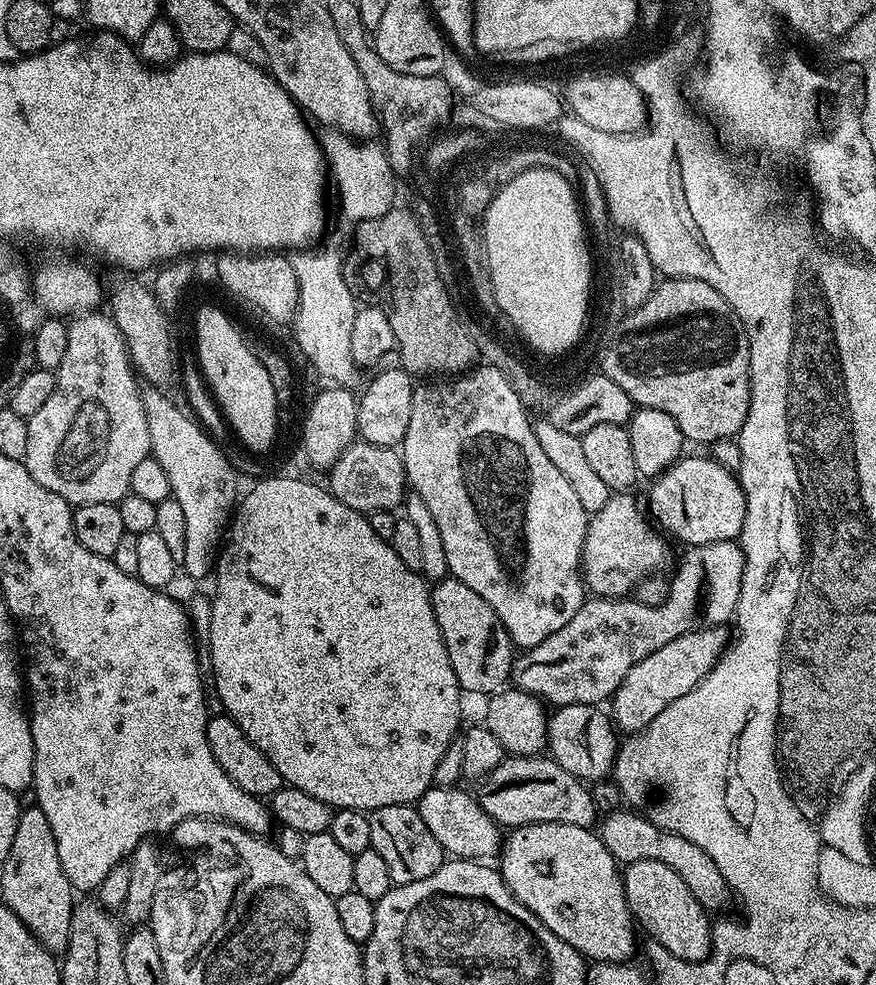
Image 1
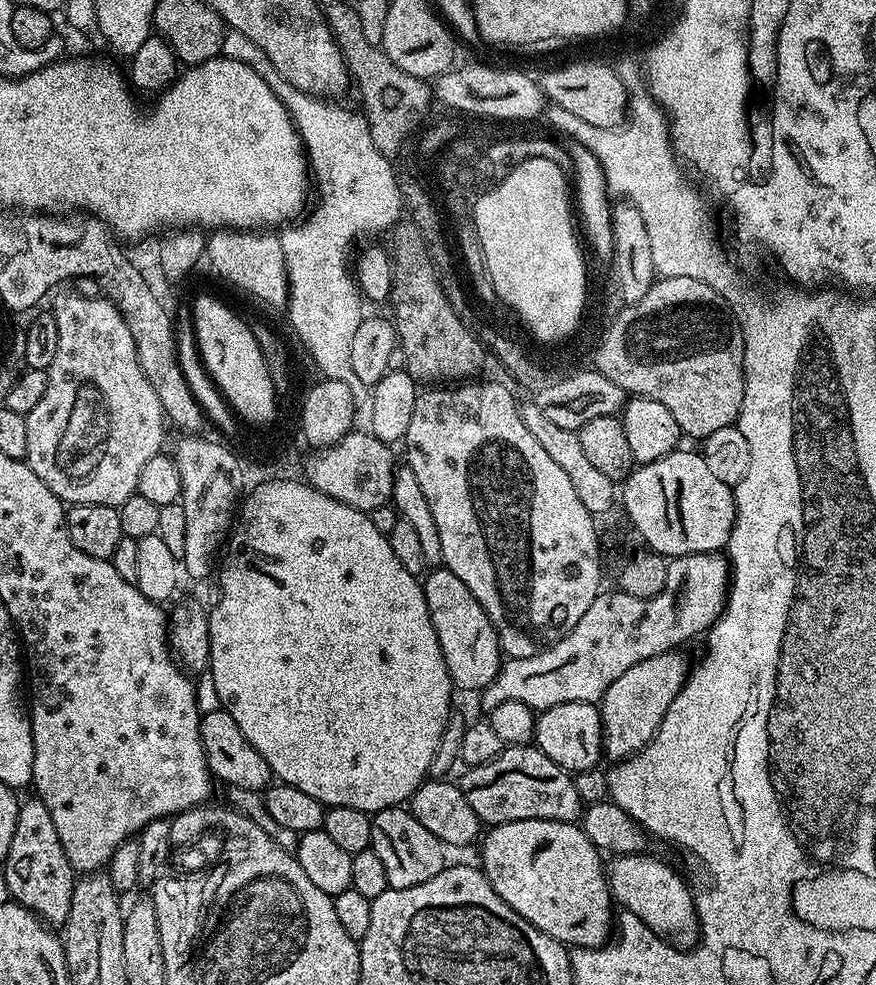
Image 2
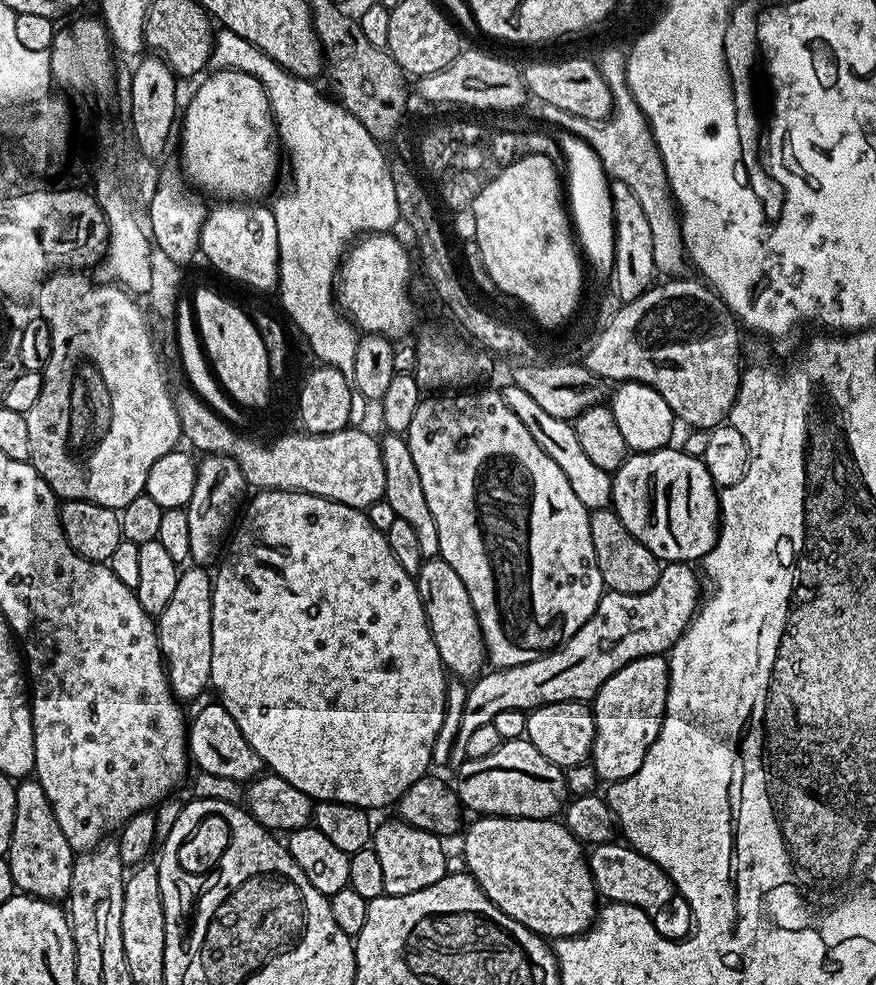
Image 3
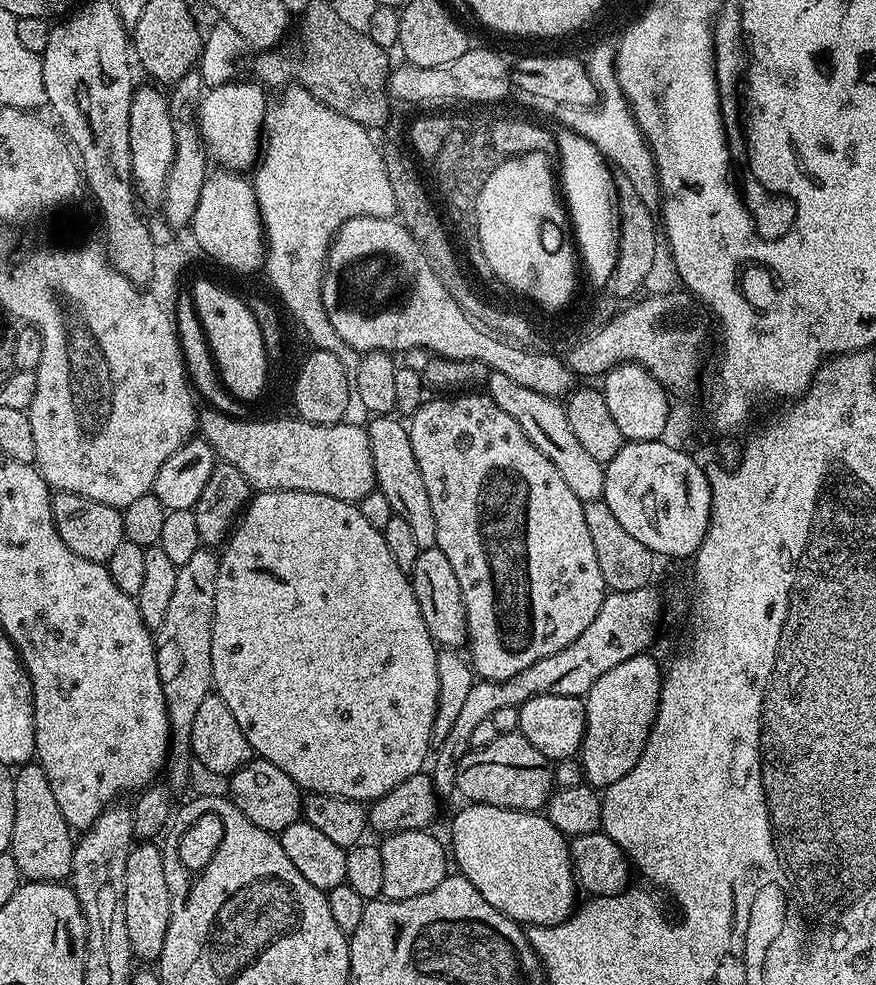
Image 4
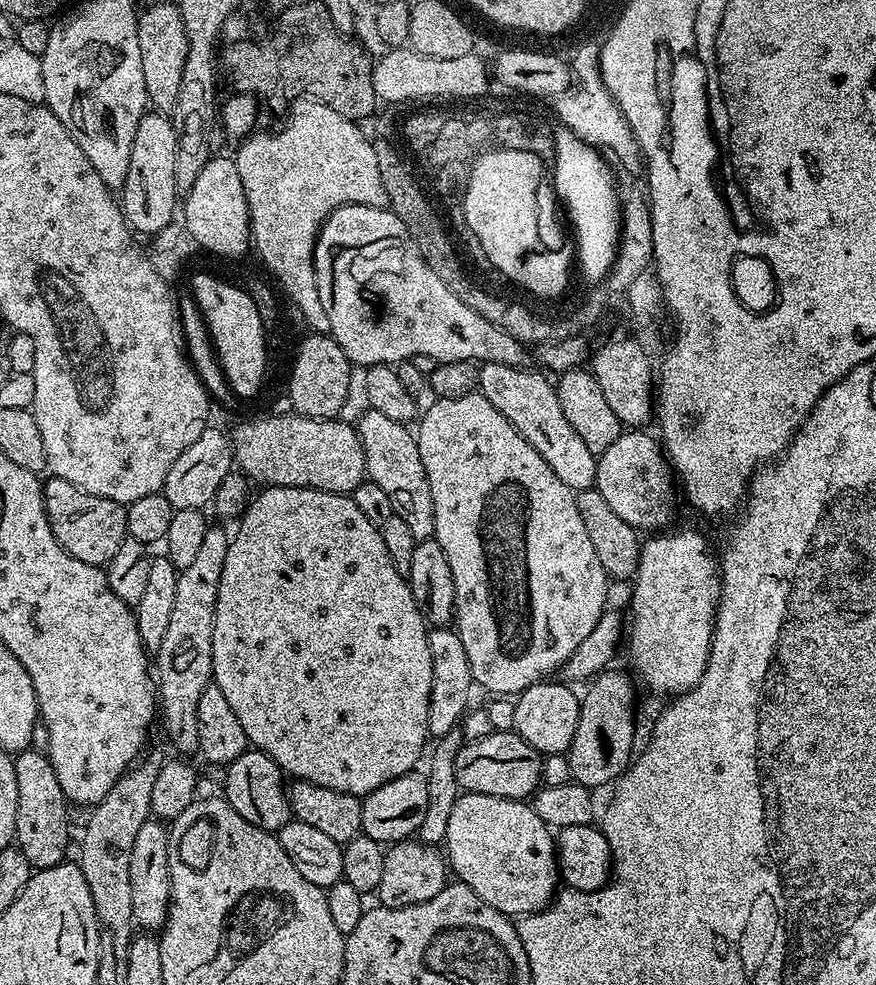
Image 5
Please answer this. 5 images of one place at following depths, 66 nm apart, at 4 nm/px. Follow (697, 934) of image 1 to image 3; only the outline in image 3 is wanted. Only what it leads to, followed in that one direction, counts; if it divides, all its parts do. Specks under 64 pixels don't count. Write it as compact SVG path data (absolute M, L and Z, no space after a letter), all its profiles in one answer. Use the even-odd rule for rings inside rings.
M616 843L597 844L587 853L588 868L597 893L614 904L638 906L648 915L650 922L654 922L660 936L671 940L685 939L692 931L692 911L675 882L657 864L650 862L650 858L623 843Z

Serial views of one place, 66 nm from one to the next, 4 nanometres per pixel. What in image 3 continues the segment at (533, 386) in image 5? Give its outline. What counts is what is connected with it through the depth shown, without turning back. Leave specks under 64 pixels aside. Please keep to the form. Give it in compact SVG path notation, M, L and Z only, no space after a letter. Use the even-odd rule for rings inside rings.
M511 382L505 384L505 388L502 388L502 395L506 406L510 406L510 410L514 410L514 414L518 414L518 419L522 422L522 426L526 426L526 430L530 430L534 442L538 442L538 446L542 446L542 450L546 450L547 456L562 469L562 474L566 474L566 482L570 482L574 494L578 497L578 502L582 502L582 506L586 506L589 513L609 507L612 503L613 473L599 468L585 454L582 445L578 442L575 427L569 421L554 418L549 412L542 410L542 406L538 406L538 402L534 402L534 398L530 398L530 394L526 394L526 390L522 390L522 386Z

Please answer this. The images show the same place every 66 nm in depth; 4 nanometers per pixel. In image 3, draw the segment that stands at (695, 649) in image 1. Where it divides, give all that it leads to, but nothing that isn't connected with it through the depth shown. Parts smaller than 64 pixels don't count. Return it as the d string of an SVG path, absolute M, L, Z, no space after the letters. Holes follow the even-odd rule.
M663 655L638 658L602 682L590 704L596 723L590 763L597 781L625 780L638 770L638 766L642 766L646 750L650 750L654 738L658 738L667 701L668 662Z

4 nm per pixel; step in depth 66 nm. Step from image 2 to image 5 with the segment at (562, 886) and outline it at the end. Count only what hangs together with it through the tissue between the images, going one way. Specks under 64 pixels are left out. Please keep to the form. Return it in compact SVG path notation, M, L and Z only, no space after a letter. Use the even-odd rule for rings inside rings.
M464 792L454 802L444 844L448 848L447 863L453 873L456 871L455 879L470 886L470 890L474 890L474 894L478 894L486 906L494 906L494 910L509 918L543 912L552 903L561 883L553 829L544 824L531 803L498 798L494 794Z

